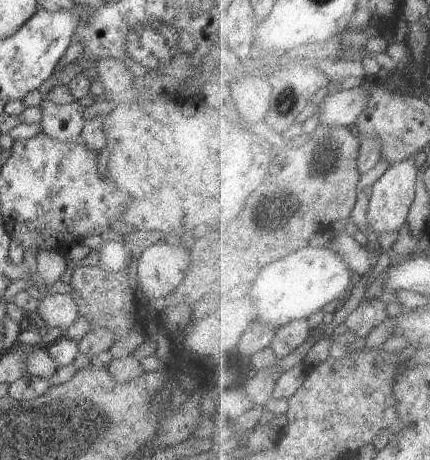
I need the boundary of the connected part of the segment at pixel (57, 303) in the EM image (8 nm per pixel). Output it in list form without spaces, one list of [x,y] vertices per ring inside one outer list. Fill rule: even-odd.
[[[55,294],[39,300],[37,315],[49,328],[67,330],[71,324],[79,318],[79,308],[73,300],[73,296],[67,294]]]

